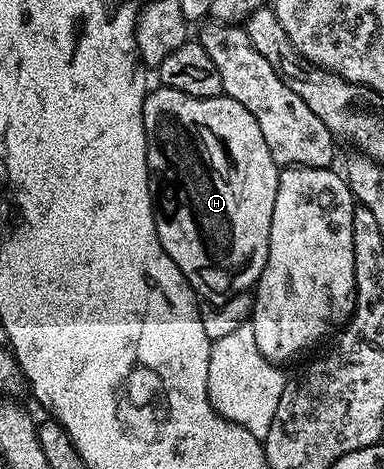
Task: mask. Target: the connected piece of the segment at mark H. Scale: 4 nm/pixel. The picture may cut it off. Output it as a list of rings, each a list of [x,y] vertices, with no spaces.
[[[154,87],[145,96],[143,129],[159,241],[202,300],[223,303],[233,295],[243,295],[256,288],[267,265],[279,165],[271,157],[267,141],[263,141],[259,121],[239,101],[228,97],[200,99],[179,93],[179,89]]]

